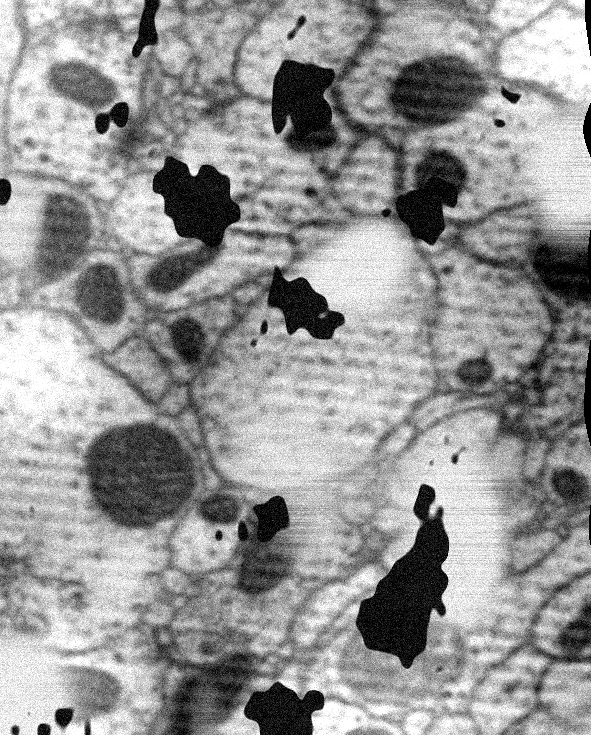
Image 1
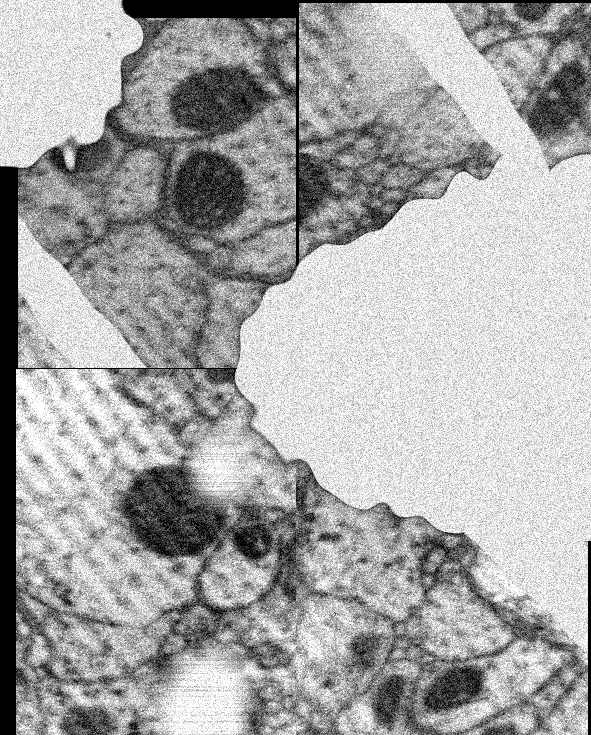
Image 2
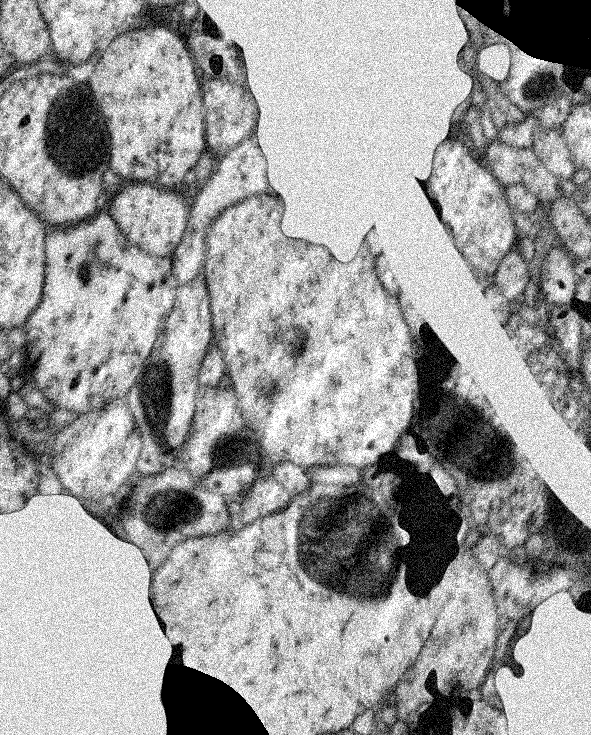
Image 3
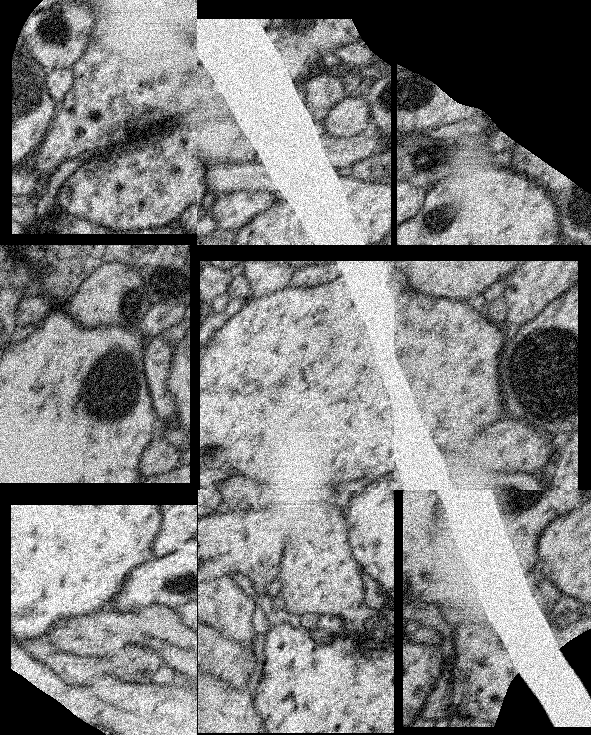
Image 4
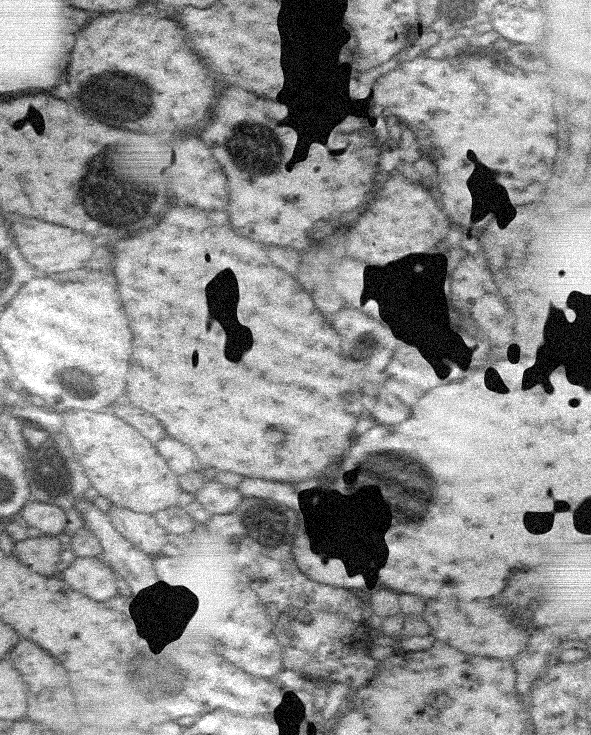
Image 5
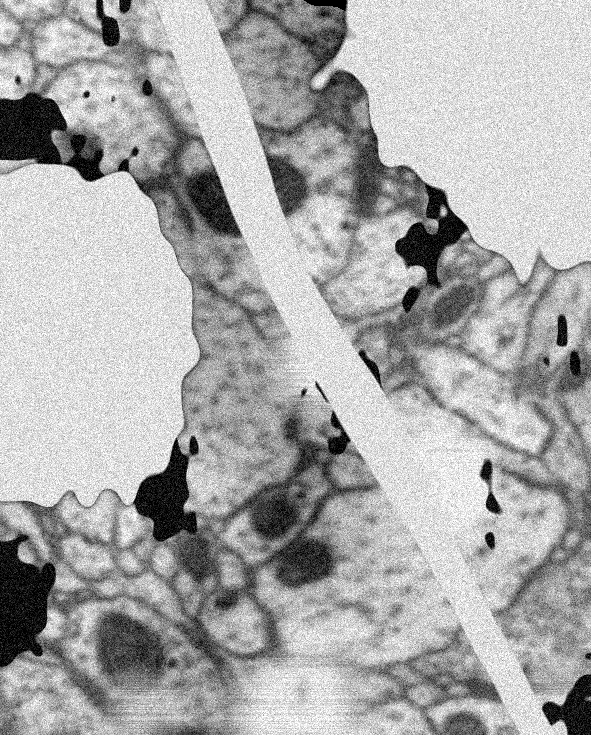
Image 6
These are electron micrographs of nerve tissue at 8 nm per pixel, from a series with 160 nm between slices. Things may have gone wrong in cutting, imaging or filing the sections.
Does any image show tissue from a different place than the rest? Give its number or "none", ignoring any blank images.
none

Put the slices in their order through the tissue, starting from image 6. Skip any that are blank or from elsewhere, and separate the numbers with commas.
6, 4, 5, 2, 1, 3

